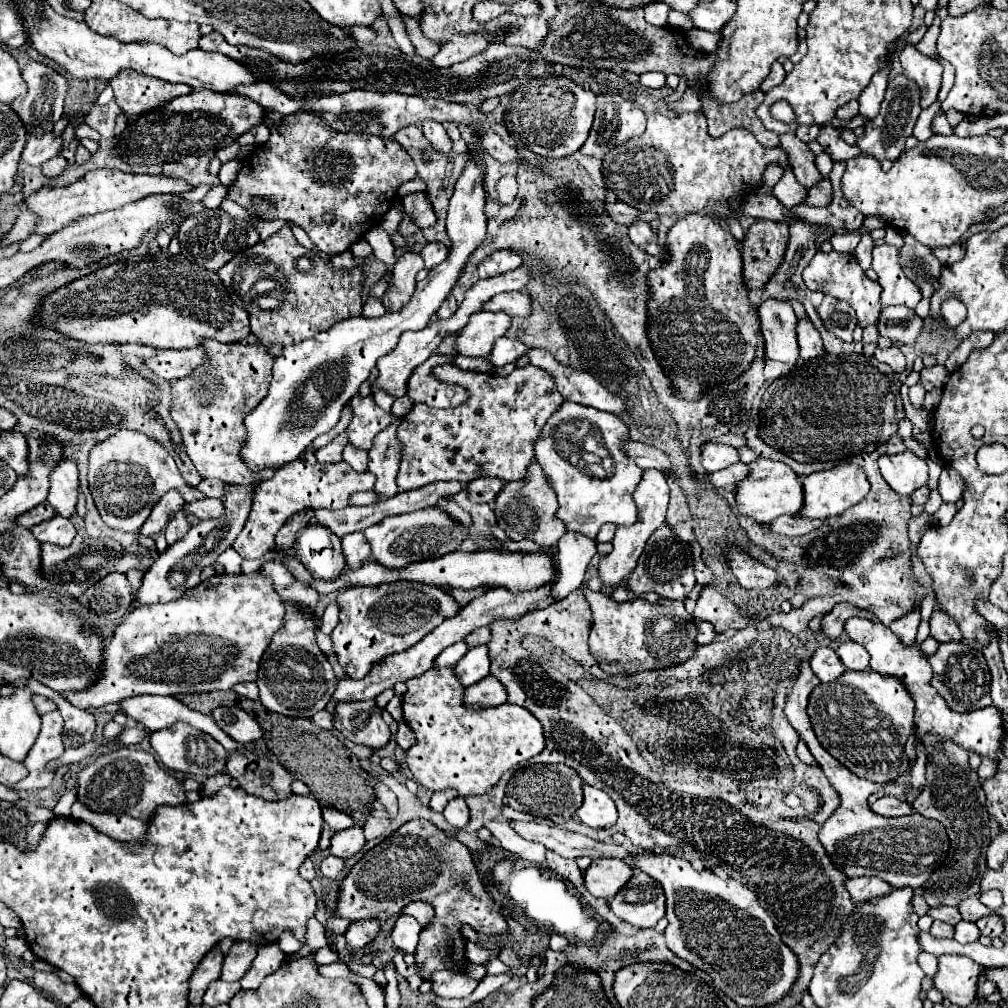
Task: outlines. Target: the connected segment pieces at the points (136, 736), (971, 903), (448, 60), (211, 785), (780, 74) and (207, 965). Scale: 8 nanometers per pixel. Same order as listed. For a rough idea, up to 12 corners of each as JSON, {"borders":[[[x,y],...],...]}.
{"borders":[[[125,727],[117,739],[123,745],[139,745],[145,731]],[[979,895],[959,903],[965,921],[977,921],[979,917],[993,913],[985,907]],[[455,35],[431,59],[451,67],[483,53],[493,35]],[[227,773],[207,777],[201,787],[203,797],[215,795],[221,787],[231,785]],[[779,61],[771,65],[761,91],[773,89],[785,79],[785,69]],[[211,949],[189,979],[189,1003],[201,1005],[209,983],[219,979],[223,955]]]}

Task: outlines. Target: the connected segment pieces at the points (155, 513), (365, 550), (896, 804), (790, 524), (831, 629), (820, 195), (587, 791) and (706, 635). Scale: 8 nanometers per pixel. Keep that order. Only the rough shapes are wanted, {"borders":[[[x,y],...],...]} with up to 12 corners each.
{"borders":[[[169,491],[153,507],[139,533],[149,537],[161,533],[181,511],[185,501]],[[363,533],[345,535],[343,553],[351,569],[371,557]],[[893,795],[877,799],[871,809],[883,817],[911,815],[907,801]],[[801,515],[779,517],[769,527],[775,533],[801,537],[825,521]],[[837,603],[821,621],[829,639],[843,633],[851,617],[877,621],[877,617],[851,603]],[[823,179],[809,189],[808,206],[831,203],[832,185]],[[583,785],[579,819],[593,829],[611,827],[617,809],[605,791]],[[701,621],[697,625],[699,643],[709,643],[717,637],[709,622]]]}

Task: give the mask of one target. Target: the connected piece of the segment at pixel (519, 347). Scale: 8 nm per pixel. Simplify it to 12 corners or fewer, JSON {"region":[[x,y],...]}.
{"region":[[497,339],[489,361],[495,367],[515,363],[531,347],[519,339]]}

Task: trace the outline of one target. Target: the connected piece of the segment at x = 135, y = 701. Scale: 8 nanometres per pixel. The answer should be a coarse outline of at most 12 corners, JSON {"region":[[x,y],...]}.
{"region":[[129,697],[121,711],[149,731],[191,723],[227,751],[253,749],[175,697]]}

